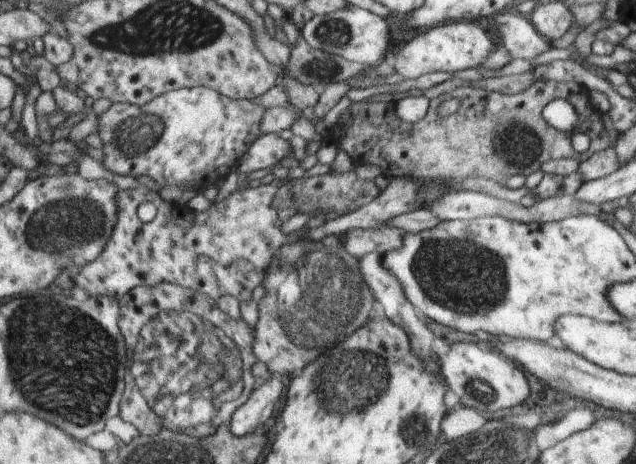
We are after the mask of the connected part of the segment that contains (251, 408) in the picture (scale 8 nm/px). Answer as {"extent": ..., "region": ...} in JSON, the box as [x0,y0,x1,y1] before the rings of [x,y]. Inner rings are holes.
{"extent":[230,375,286,436],"region":[[[270,375],[254,393],[250,394],[248,401],[233,413],[230,423],[231,432],[237,436],[245,436],[256,431],[258,425],[268,424],[276,401],[286,391],[286,380],[278,375]]]}

